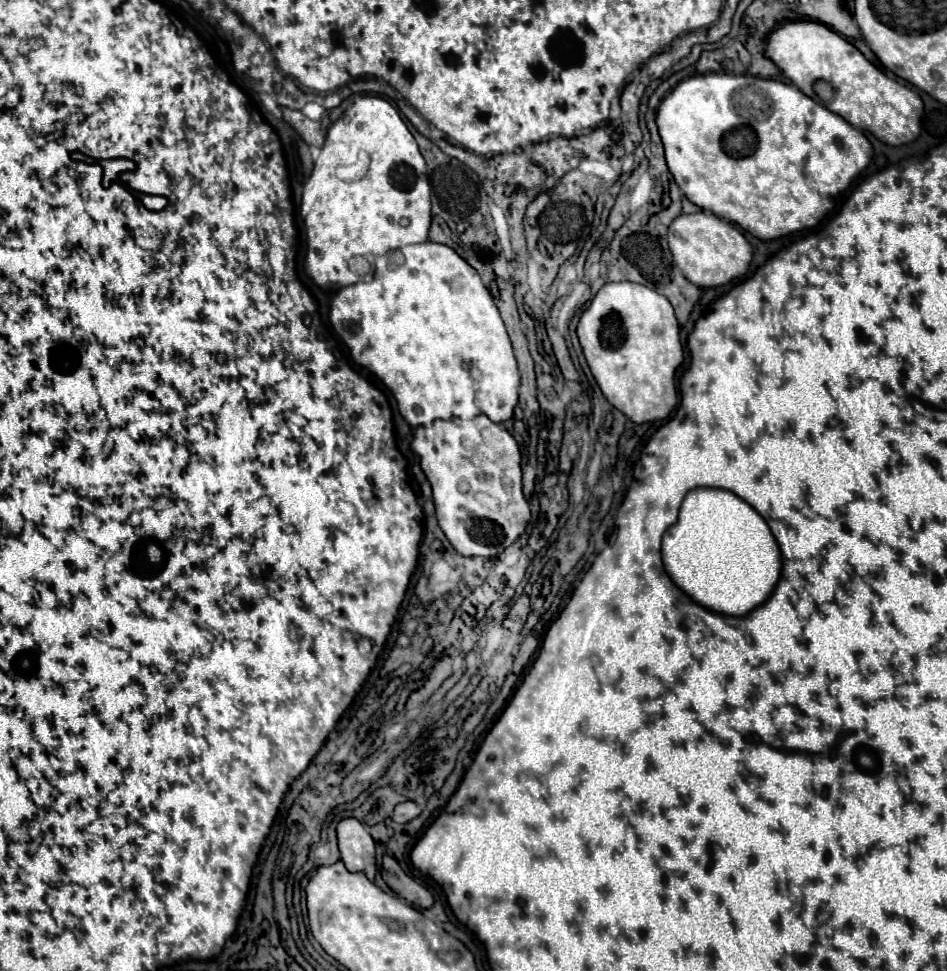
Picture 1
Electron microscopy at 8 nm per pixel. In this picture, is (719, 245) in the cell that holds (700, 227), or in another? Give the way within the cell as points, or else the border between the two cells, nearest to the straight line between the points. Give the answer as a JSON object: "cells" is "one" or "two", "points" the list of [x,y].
{"cells":"one","points":[[711,232]]}

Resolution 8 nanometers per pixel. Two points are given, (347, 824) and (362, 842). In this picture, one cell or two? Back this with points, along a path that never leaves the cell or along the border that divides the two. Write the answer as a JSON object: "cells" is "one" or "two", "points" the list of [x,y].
{"cells":"one","points":[[359,831]]}

